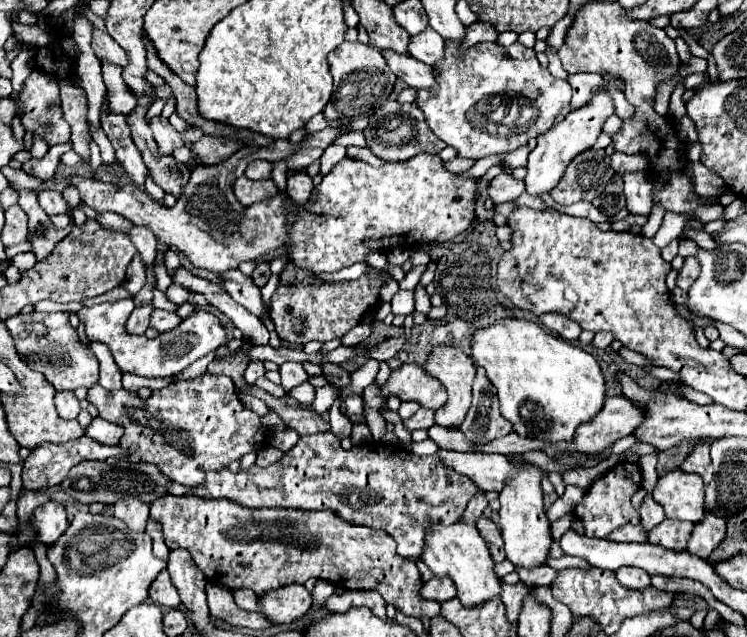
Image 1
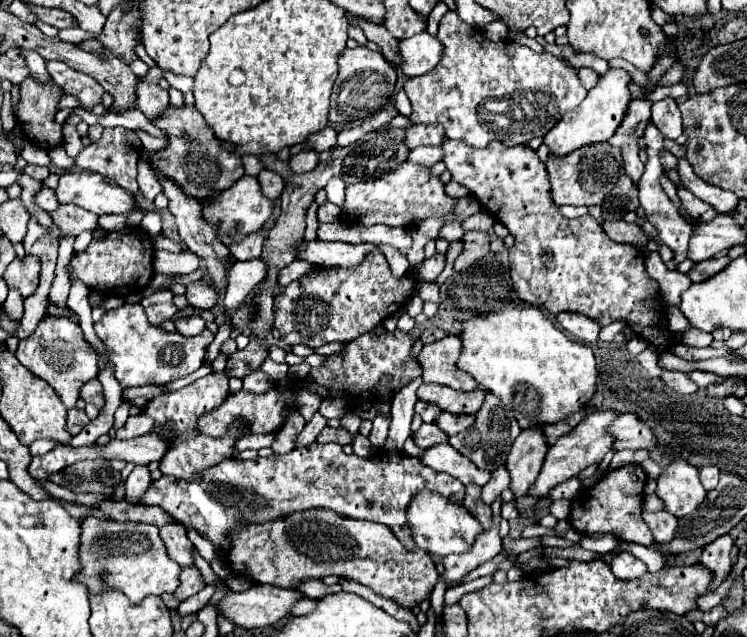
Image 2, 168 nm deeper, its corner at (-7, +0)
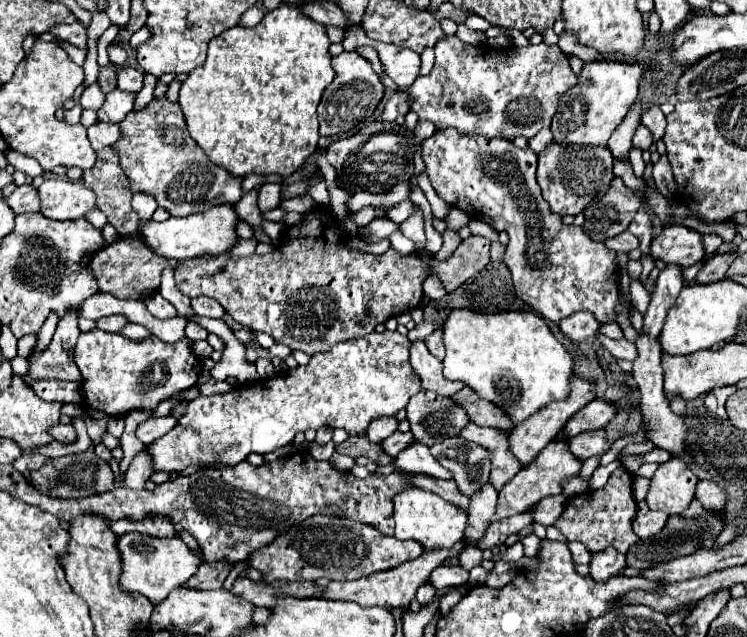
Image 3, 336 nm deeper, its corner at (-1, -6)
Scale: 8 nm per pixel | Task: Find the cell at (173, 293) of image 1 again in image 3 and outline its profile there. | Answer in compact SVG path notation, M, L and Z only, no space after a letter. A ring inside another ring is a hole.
M208 297L192 299L192 309L196 315L202 315L202 317L212 317L212 319L224 317L224 307L220 303L216 303L214 299L208 299Z

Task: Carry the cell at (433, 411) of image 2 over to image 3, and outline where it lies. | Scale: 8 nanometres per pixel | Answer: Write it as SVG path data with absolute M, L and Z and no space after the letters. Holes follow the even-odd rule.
M434 391L416 393L406 405L410 431L416 441L432 447L440 439L458 437L464 425L470 423L466 411L452 403L452 397L436 395Z

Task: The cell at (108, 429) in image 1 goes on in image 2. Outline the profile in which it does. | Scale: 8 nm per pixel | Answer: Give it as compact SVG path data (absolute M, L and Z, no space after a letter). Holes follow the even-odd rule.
M136 415L136 417L128 417L126 425L122 429L116 429L116 439L134 439L140 435L146 435L152 429L154 421L146 415Z

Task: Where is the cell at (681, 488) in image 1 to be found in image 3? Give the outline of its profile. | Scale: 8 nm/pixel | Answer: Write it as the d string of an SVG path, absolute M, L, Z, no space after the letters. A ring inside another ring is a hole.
M672 457L656 469L646 503L654 511L678 515L694 499L696 483L698 477L688 469L688 465L682 459Z

